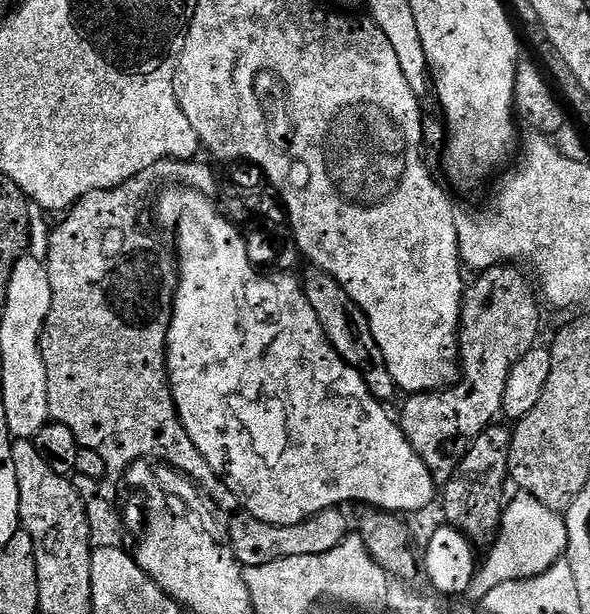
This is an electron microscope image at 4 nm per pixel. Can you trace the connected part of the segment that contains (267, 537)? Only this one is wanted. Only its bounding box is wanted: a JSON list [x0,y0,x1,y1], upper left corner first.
[227,508,351,567]

